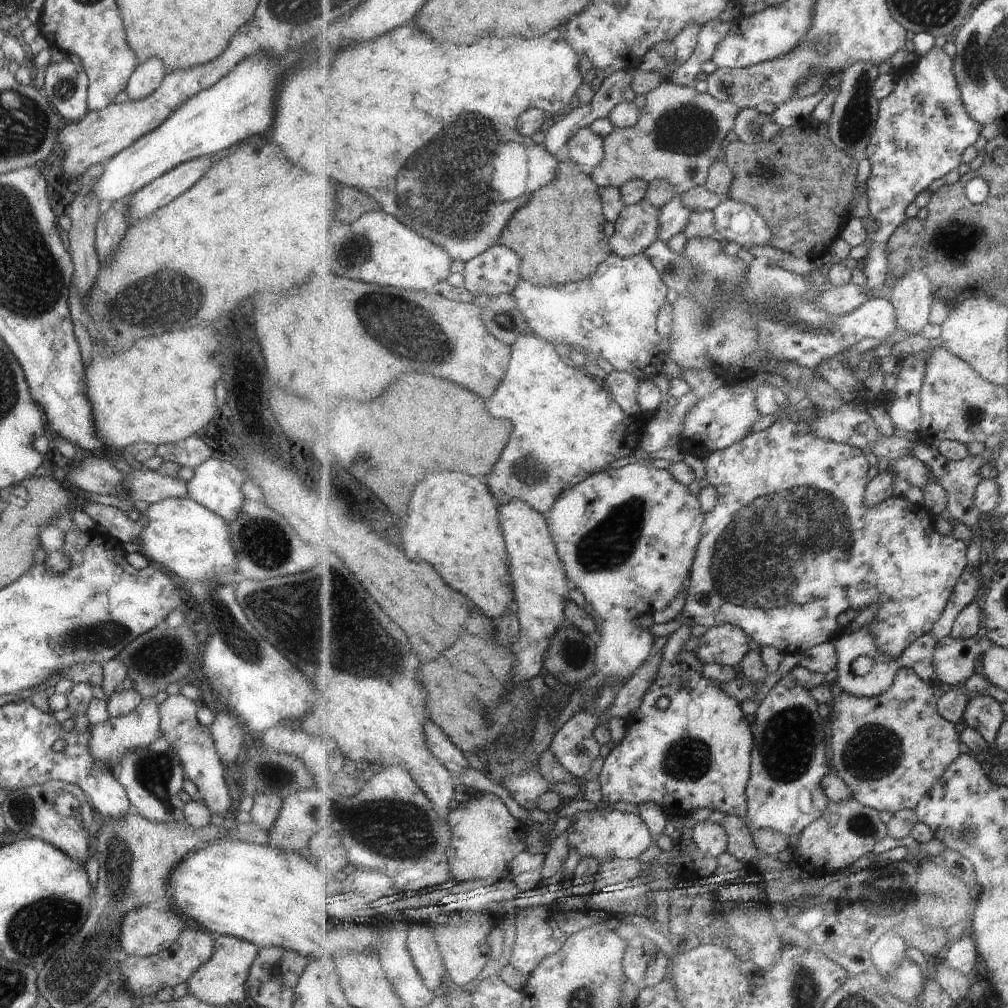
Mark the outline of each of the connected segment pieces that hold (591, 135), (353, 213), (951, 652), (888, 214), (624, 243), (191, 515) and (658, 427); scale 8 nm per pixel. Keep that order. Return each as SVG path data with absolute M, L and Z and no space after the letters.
M591 127L581 128L568 142L569 156L576 164L599 166L605 160L604 137L595 134Z
M339 184L339 206L337 206L337 218L339 220L352 223L361 218L366 212L381 209L381 205L375 198L367 196L365 192Z
M983 634L970 639L956 639L952 636L938 641L934 650L934 665L937 682L947 687L964 687L971 676L977 673L977 660L991 648Z
M940 46L932 48L920 57L917 66L907 70L903 78L896 83L895 90L885 100L880 101L880 113L876 127L866 150L866 157L872 162L872 173L868 178L865 191L869 198L869 216L880 224L878 230L868 235L874 241L869 253L869 264L862 268L867 276L870 288L883 285L888 270L888 242L890 236L905 223L904 208L907 208L923 190L927 190L937 178L947 176L949 172L961 166L963 152L973 146L982 135L984 126L971 118L962 99L962 91L954 73L954 59Z
M646 198L639 204L626 205L610 237L612 252L623 258L645 253L660 239L660 214L661 208L651 204Z
M185 496L166 498L151 503L142 513L144 527L138 533L139 554L159 564L169 575L179 580L238 580L236 556L229 538L228 522L208 508Z
M691 390L679 398L671 410L658 413L647 426L647 432L643 434L638 450L653 454L657 450L667 448L673 436L682 434L686 416L698 402L698 396Z

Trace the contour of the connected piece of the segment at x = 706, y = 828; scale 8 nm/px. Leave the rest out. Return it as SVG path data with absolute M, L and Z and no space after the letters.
M709 820L698 822L693 829L694 842L707 856L721 856L728 852L728 834L722 823Z

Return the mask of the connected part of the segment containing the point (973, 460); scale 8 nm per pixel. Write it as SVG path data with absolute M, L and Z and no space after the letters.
M915 439L915 448L912 455L920 458L929 468L933 480L939 483L948 496L948 508L946 517L949 519L963 520L965 516L965 507L974 500L975 489L981 484L983 476L981 476L981 468L983 468L983 458L981 455L969 455L962 461L952 461L945 458L937 445L927 445L923 440Z

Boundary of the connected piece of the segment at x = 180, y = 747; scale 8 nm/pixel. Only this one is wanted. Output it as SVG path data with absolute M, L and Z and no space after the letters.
M180 693L167 695L167 698L158 704L159 728L162 736L179 757L184 780L190 780L196 786L198 797L203 799L210 814L222 815L230 803L227 787L223 781L224 766L215 752L208 727L199 724L196 719L196 709L197 706Z

